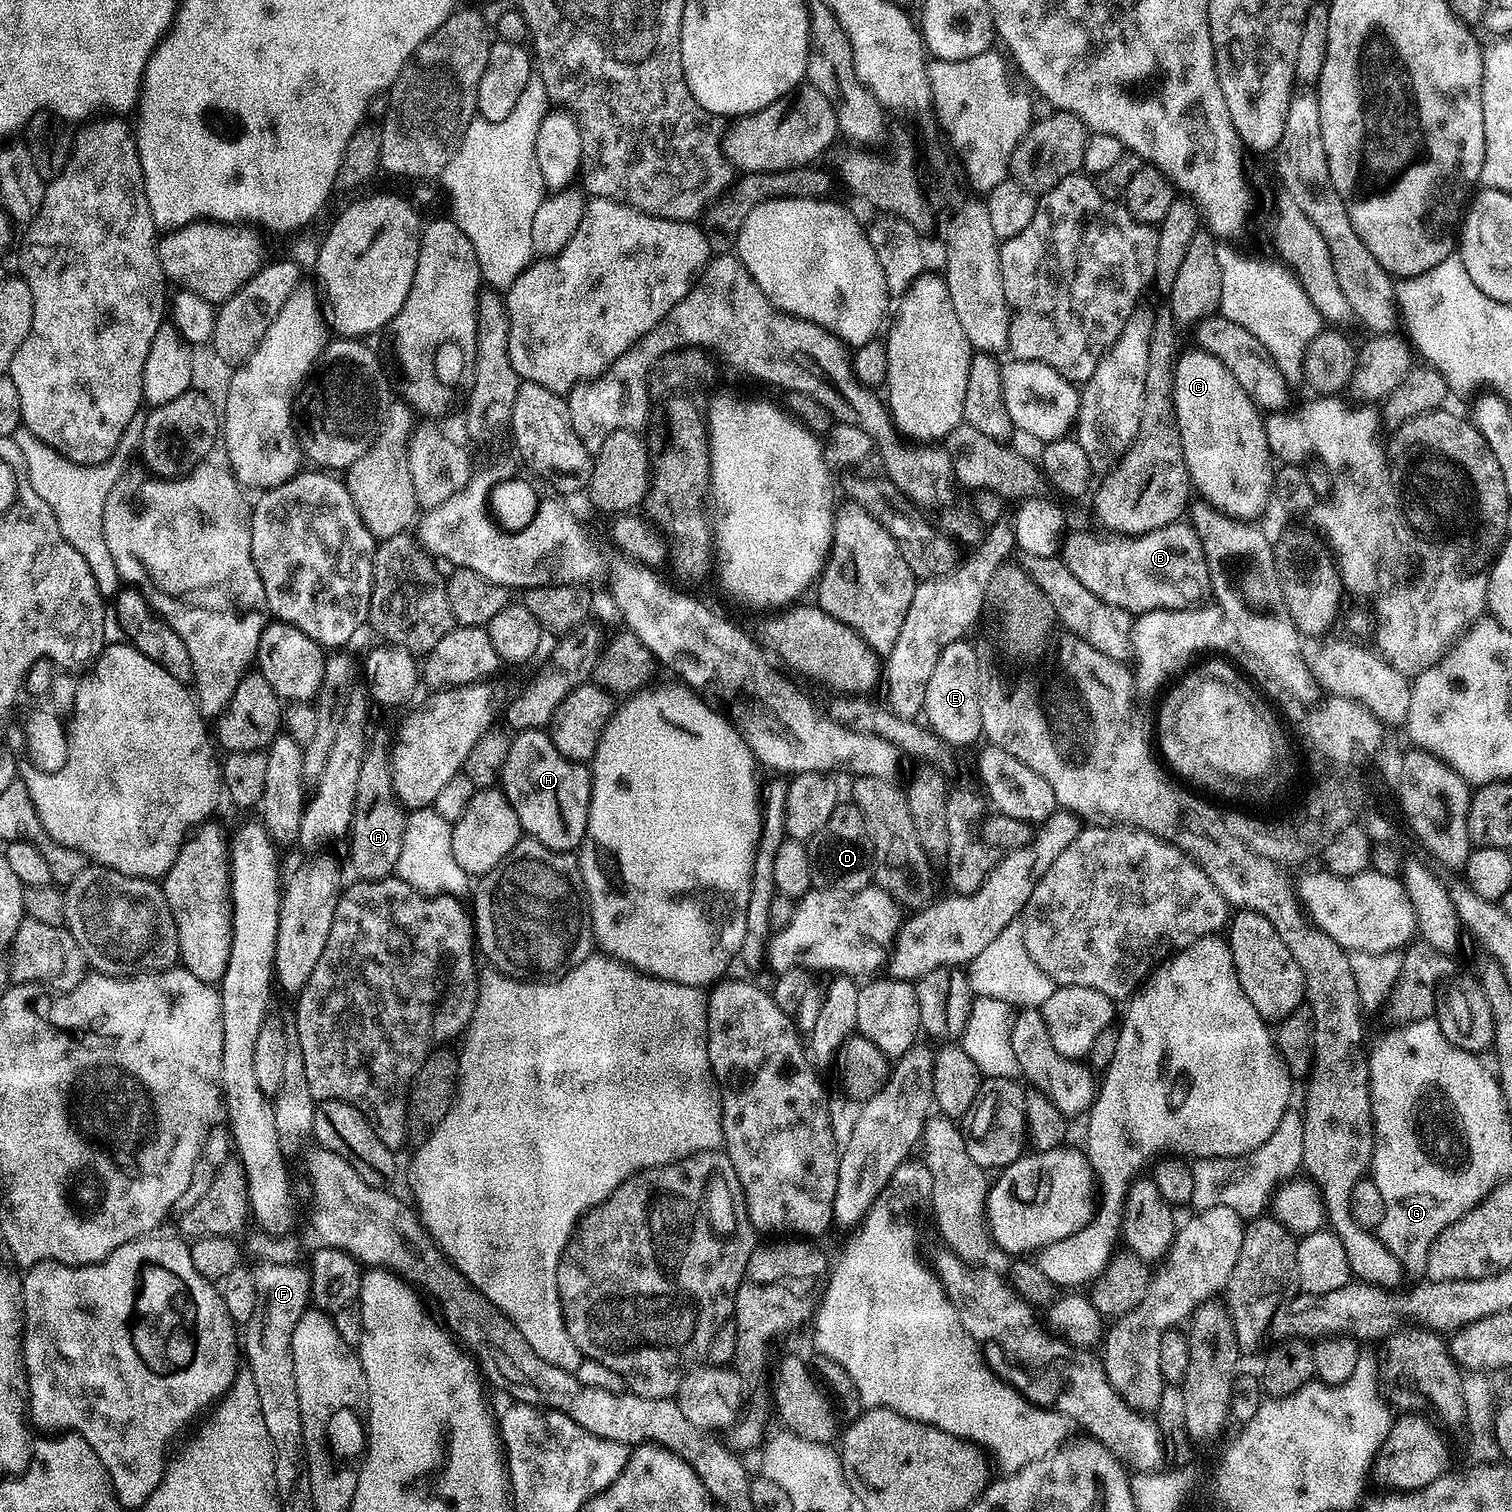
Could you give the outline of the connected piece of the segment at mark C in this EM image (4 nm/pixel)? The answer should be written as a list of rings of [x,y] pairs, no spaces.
[[[1191,351],[1177,359],[1172,395],[1191,487],[1200,491],[1199,499],[1227,516],[1255,521],[1274,496],[1274,460],[1266,442],[1264,416],[1214,354]]]

